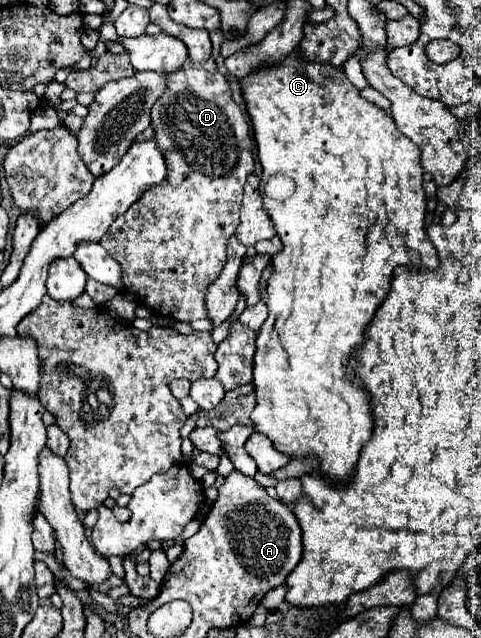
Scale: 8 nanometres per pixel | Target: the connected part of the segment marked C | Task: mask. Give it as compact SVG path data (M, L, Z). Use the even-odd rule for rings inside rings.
M295 47L283 61L275 65L263 65L255 69L251 75L243 77L239 81L247 113L253 123L253 135L257 143L257 157L263 167L261 175L261 195L263 195L263 207L273 219L275 231L283 243L283 249L271 259L271 277L267 281L267 295L265 303L269 309L269 317L263 323L259 337L257 337L257 353L255 353L255 367L253 367L253 385L257 393L257 407L251 413L253 429L257 433L267 435L277 451L283 451L291 459L307 459L307 457L317 457L319 459L319 473L329 479L333 485L341 487L349 481L349 477L355 473L359 453L363 445L371 439L373 431L373 415L371 415L371 401L369 393L365 387L359 383L353 371L349 371L349 355L353 353L355 347L359 347L365 339L365 329L369 321L373 319L377 307L383 303L389 291L389 279L393 275L393 269L399 265L409 265L413 269L437 269L439 259L435 257L435 247L429 241L425 233L425 209L427 209L427 195L423 191L423 167L421 167L421 151L417 145L407 139L395 125L393 117L379 109L375 103L363 99L359 95L359 89L347 79L343 69L333 67L331 63L317 63L317 61L307 61L303 59L299 47ZM273 177L285 177L293 181L291 191L287 189L285 195L277 195L269 191L271 179Z

